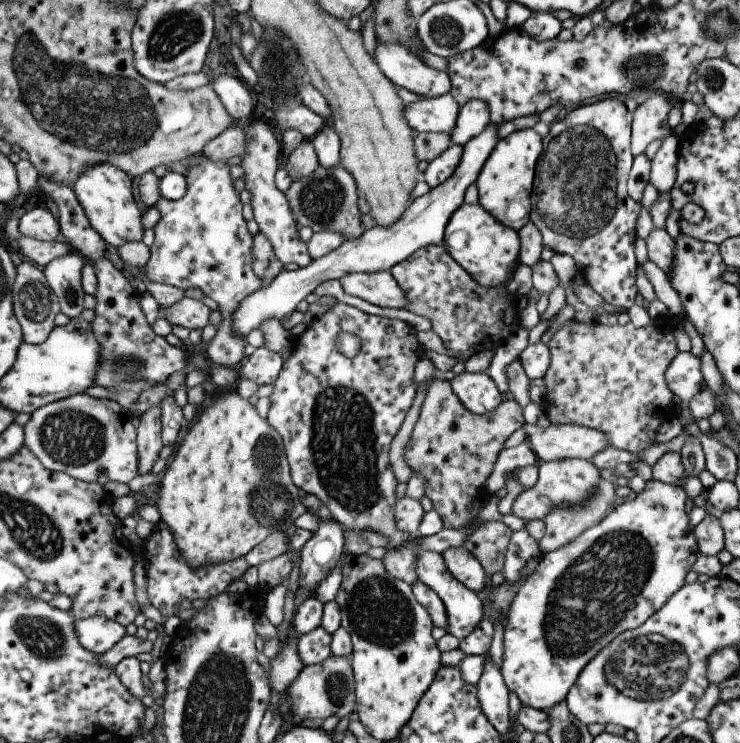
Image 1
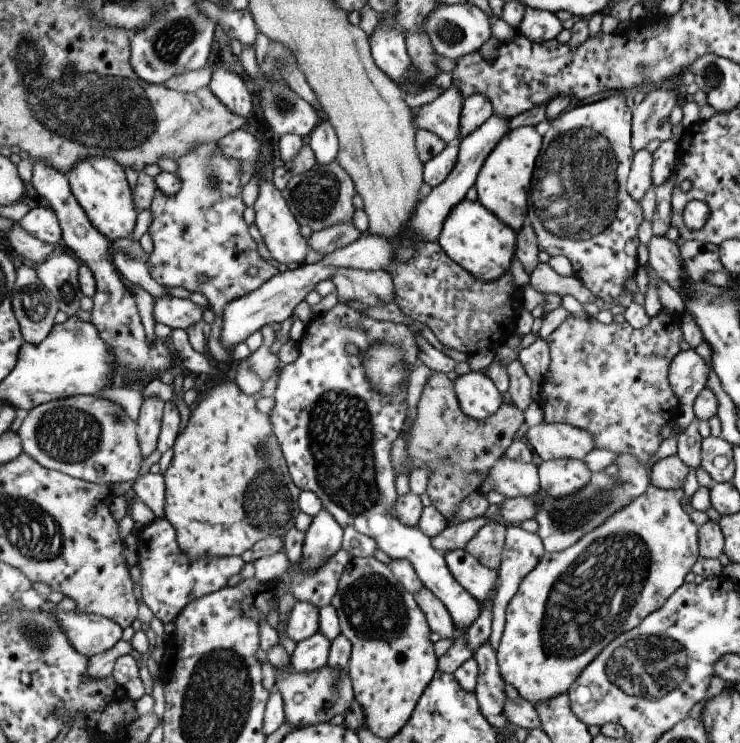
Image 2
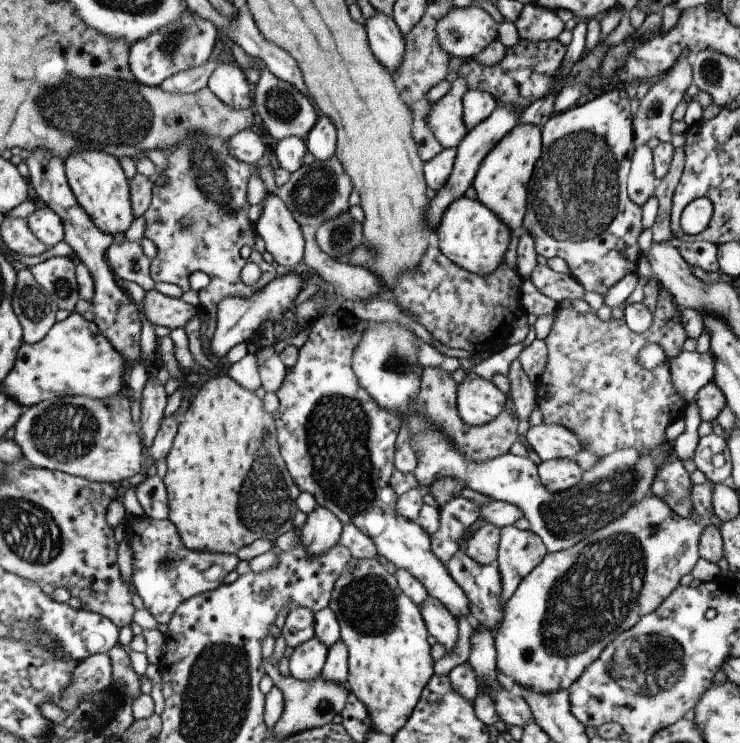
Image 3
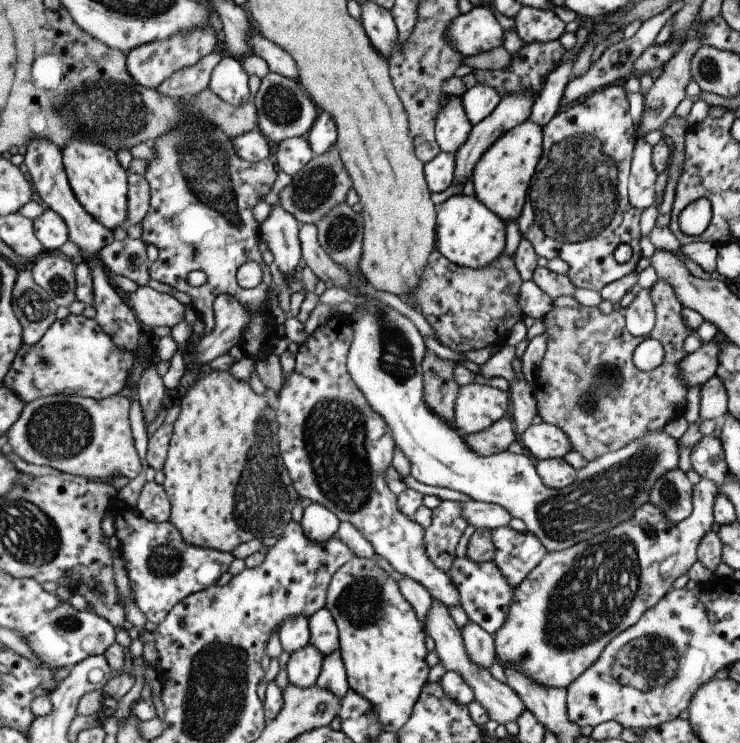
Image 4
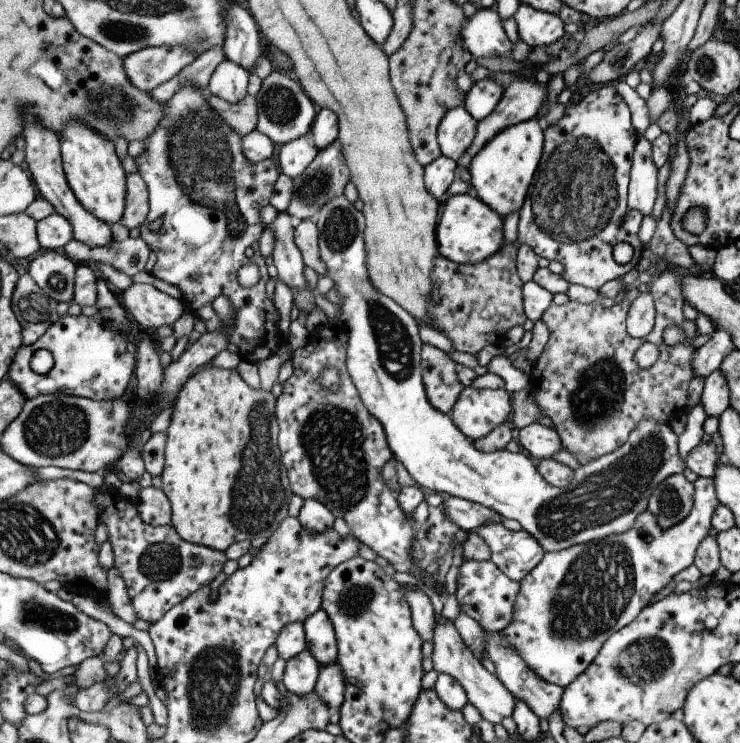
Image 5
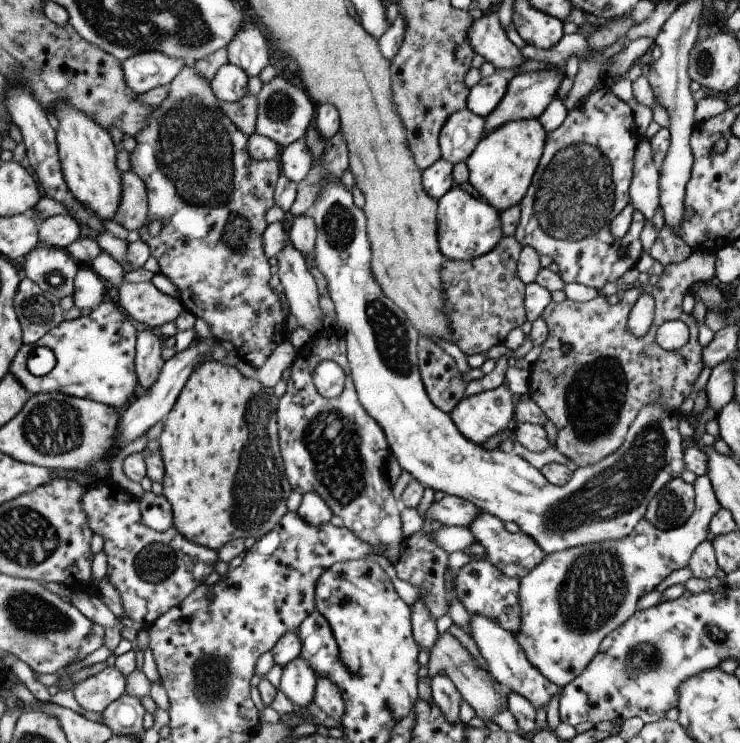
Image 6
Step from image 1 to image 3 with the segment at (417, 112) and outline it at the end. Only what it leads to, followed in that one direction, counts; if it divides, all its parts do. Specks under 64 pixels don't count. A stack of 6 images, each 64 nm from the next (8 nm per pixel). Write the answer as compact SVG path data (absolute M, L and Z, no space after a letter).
M461 77L451 82L451 88L430 107L427 114L427 125L434 136L441 142L444 149L457 148L461 138L468 132L463 121L463 96L469 91L466 81Z

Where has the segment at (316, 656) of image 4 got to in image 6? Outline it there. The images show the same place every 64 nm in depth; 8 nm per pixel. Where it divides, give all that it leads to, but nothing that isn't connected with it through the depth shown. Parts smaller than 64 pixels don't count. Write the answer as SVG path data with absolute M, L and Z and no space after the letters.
M300 655L283 668L280 690L294 705L300 708L312 707L316 683L317 674Z

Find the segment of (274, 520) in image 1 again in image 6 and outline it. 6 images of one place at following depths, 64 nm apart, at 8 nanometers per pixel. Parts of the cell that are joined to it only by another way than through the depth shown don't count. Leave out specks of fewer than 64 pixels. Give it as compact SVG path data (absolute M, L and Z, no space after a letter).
M211 358L200 363L187 378L184 388L179 392L178 400L174 403L174 406L164 420L163 432L159 437L165 468L162 480L163 495L168 499L172 507L173 527L186 540L214 550L222 548L227 542L233 540L246 540L246 538L258 540L261 536L268 534L288 512L287 500L290 494L292 494L292 490L284 472L285 468L279 447L279 428L277 425L278 401L279 397L276 396L273 388L265 387L258 379L245 378L236 367L225 366Z

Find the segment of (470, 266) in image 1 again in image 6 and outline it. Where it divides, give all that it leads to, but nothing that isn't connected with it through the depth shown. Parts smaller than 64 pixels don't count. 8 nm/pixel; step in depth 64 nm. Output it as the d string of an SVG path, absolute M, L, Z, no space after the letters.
M452 187L437 200L437 239L446 260L467 261L489 253L502 238L500 213L487 202Z

